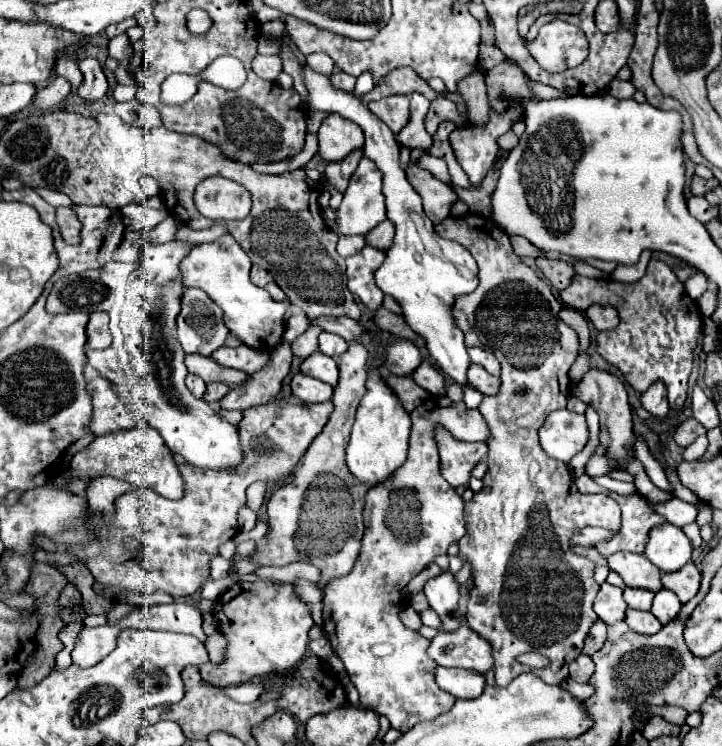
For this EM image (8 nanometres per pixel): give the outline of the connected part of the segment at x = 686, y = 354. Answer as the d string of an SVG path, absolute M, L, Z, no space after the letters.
M650 260L644 278L634 284L576 274L572 284L560 292L560 300L576 310L584 310L596 302L614 306L620 314L620 324L610 332L598 332L596 352L608 364L616 366L636 392L646 392L648 386L658 380L664 382L670 408L682 410L688 392L688 376L692 372L692 352L702 332L702 318L696 302L686 294L684 284L670 266L660 260Z

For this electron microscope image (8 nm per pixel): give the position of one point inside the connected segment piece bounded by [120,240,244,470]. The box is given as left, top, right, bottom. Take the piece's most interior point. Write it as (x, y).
(191, 427)

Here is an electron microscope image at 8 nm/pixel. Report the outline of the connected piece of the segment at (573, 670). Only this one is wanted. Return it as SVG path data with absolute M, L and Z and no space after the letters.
M578 656L570 664L570 678L574 678L576 682L588 682L592 672L594 672L594 662L590 660L590 656Z

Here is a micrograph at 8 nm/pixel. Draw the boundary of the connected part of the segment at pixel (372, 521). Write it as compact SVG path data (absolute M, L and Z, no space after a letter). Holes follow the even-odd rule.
M428 398L420 408L412 414L412 434L408 442L408 458L406 462L392 474L388 480L376 484L366 494L366 508L364 508L364 524L366 532L362 538L362 552L356 560L354 570L334 580L328 586L324 598L324 624L322 630L328 636L334 652L344 662L344 668L350 680L356 684L360 692L360 702L370 706L374 712L386 716L396 730L410 730L418 722L434 720L436 716L448 712L456 698L438 688L434 680L434 672L438 664L428 656L428 640L422 638L418 632L406 628L400 620L400 610L408 604L408 598L402 598L402 590L406 584L420 574L438 554L446 554L448 546L458 542L464 536L464 516L462 516L462 496L440 476L438 470L438 444L434 440L436 426L448 430L456 440L462 442L488 442L490 432L480 416L478 410L470 410L464 402L452 402L448 398ZM382 644L382 654L374 652L374 646Z

